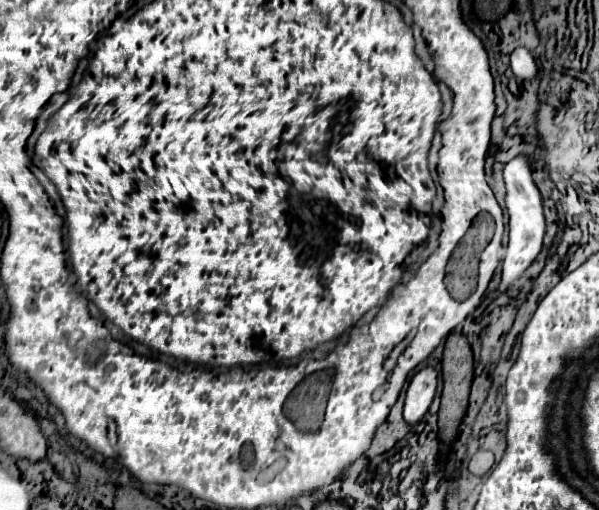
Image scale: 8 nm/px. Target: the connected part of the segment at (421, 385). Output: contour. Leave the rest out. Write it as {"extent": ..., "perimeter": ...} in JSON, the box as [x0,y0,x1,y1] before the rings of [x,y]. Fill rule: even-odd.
{"extent":[404,366,438,422],"perimeter":[[[430,366],[414,374],[406,390],[406,402],[404,402],[406,422],[418,422],[426,414],[434,398],[436,380],[438,380],[438,374]]]}

